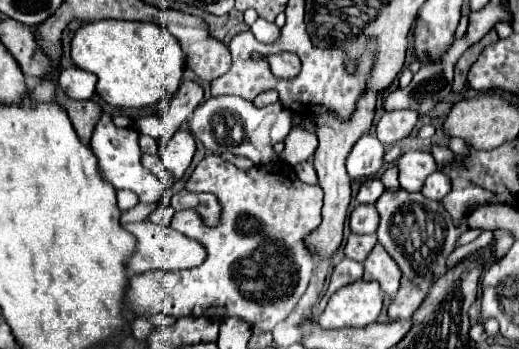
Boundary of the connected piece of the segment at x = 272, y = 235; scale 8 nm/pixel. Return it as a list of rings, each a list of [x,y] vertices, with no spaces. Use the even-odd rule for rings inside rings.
[[[208,154],[188,178],[186,190],[212,192],[218,196],[222,204],[222,224],[218,228],[208,228],[204,222],[200,222],[200,216],[194,210],[180,210],[172,218],[174,230],[182,232],[192,240],[198,240],[206,248],[204,262],[196,268],[164,270],[164,274],[148,270],[138,274],[140,276],[131,276],[129,271],[132,270],[128,270],[127,266],[130,280],[124,296],[124,310],[148,318],[154,314],[170,314],[174,318],[236,316],[248,322],[252,328],[256,328],[256,332],[270,332],[278,322],[286,320],[288,314],[296,308],[316,268],[316,254],[306,246],[306,236],[314,232],[322,222],[322,188],[318,184],[304,184],[296,176],[294,168],[290,164],[284,164],[282,160],[268,166],[252,166],[250,170],[240,170],[234,164],[222,160],[218,154]]]

